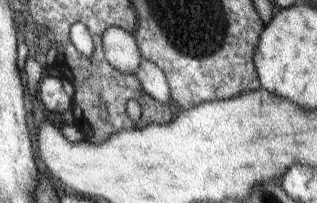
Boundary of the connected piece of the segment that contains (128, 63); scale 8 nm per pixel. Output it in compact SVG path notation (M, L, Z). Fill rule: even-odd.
M114 26L104 31L103 50L110 65L126 75L135 75L143 58L135 34Z

